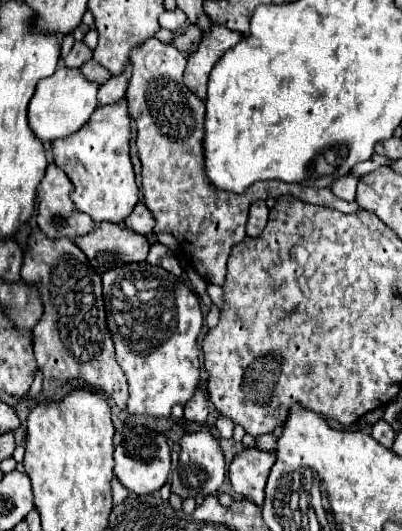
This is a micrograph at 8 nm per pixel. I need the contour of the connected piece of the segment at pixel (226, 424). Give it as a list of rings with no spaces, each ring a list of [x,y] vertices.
[[[220,415],[220,417],[216,419],[216,429],[220,431],[220,435],[222,435],[224,439],[232,439],[234,423],[232,423],[232,419],[230,419],[230,417],[224,417],[224,415]]]

